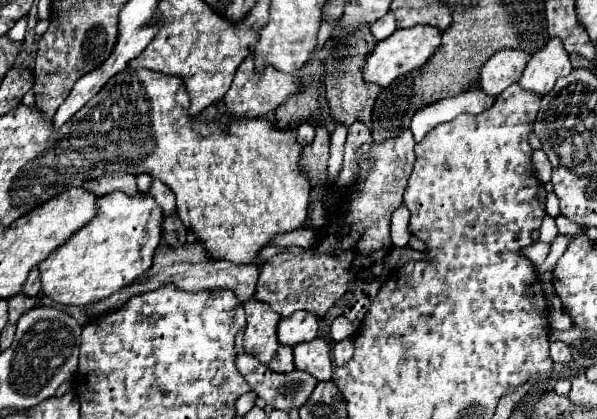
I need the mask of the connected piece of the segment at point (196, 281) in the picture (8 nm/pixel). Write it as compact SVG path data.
M195 243L191 247L179 247L179 249L159 247L157 253L155 253L155 259L153 259L153 267L151 267L151 271L147 275L141 275L135 283L131 283L129 287L123 287L121 291L113 293L111 297L107 297L107 299L103 299L99 303L87 305L85 307L85 313L89 317L99 317L99 315L111 313L111 311L119 309L123 303L127 303L133 295L147 293L147 291L155 291L161 285L175 285L181 291L217 291L217 289L231 289L237 295L239 303L245 303L255 293L257 277L259 277L257 265L253 265L253 263L249 263L249 265L235 265L235 263L229 263L229 261L213 261L207 255L207 251L205 251L205 247L201 243Z

